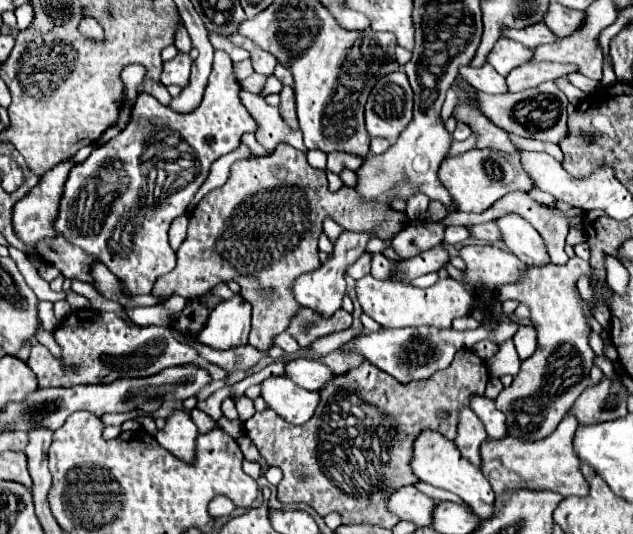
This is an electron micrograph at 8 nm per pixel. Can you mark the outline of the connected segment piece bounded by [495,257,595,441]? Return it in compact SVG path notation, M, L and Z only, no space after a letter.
M573 257L567 265L527 267L515 283L503 285L499 291L499 295L507 295L509 299L517 299L531 307L531 319L537 325L539 337L537 351L521 363L521 371L513 383L495 399L497 409L507 417L511 437L535 441L551 435L575 399L589 385L589 369L593 367L595 353L587 343L589 323L585 311L589 307L581 303L575 293L581 275L591 277L591 267L587 261Z

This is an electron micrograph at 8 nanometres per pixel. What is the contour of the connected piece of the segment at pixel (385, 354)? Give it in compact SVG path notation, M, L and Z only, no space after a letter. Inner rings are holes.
M499 323L495 331L487 331L483 325L475 331L455 331L455 329L435 329L435 327L415 327L415 329L381 329L375 333L365 333L359 339L353 339L343 345L345 351L355 351L367 359L377 369L389 373L399 383L407 385L411 381L425 381L439 369L447 369L455 353L463 347L473 347L481 339L491 339L493 343L503 343L505 339L517 333L517 323Z

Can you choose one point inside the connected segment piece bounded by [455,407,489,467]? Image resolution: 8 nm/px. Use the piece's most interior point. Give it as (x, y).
(472, 434)

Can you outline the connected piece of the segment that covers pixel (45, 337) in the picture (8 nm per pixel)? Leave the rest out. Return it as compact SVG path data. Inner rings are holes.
M39 323L39 329L37 329L37 341L41 343L41 345L45 345L53 355L59 355L59 345L55 345L55 339L53 339L53 333L49 333L49 331L45 331L43 329L43 325Z

